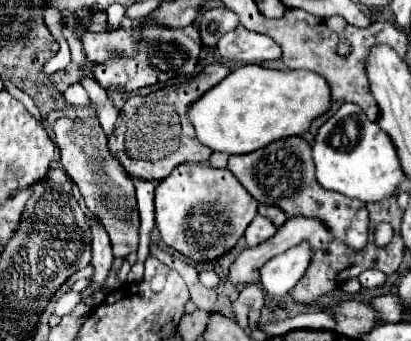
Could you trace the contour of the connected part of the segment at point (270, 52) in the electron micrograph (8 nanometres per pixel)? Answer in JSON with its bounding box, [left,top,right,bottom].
[217,25,281,63]

